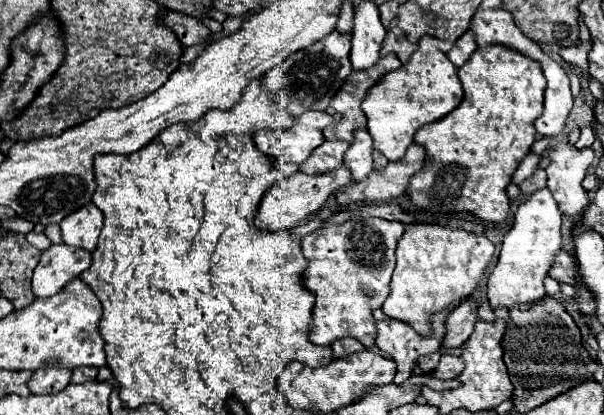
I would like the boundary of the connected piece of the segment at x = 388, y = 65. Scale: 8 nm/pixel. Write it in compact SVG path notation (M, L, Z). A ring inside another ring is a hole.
M389 54L387 58L383 58L383 72L377 64L377 66L371 66L369 70L353 72L345 80L345 86L341 86L341 90L337 92L337 98L333 98L331 102L335 112L341 114L341 120L335 124L335 138L345 140L349 144L353 142L353 132L359 128L365 128L365 114L361 110L361 102L367 90L375 86L375 82L379 82L381 76L397 70L399 66L401 66L399 58L395 54Z

